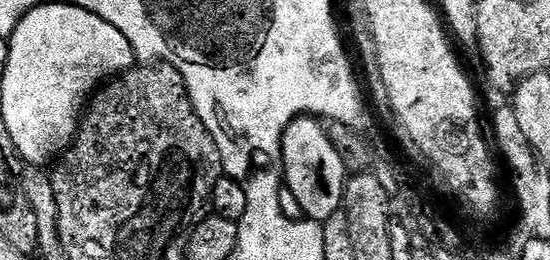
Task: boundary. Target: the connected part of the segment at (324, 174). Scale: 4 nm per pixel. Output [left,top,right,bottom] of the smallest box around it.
[281,116,349,222]

